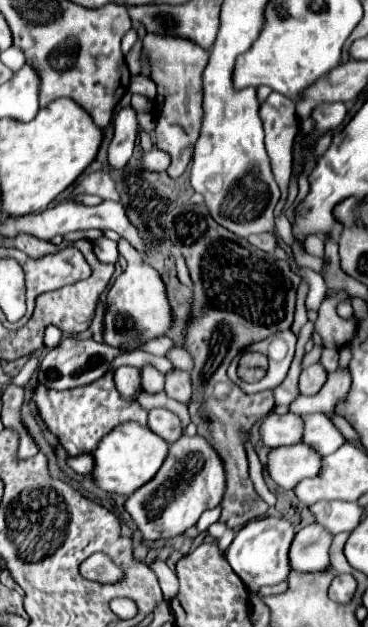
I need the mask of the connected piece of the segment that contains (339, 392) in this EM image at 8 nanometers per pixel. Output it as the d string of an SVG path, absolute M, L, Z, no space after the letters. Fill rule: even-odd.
M337 369L329 373L323 389L317 395L311 397L299 395L289 409L297 415L309 415L309 413L323 413L327 417L337 415L337 405L347 399L349 387L351 387L349 369Z

